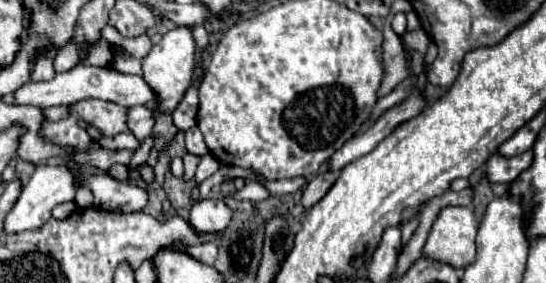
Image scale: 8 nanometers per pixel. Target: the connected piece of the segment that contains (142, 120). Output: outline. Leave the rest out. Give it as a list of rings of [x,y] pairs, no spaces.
[[[132,106],[128,112],[128,128],[138,140],[144,140],[154,128],[154,110],[146,106]]]

